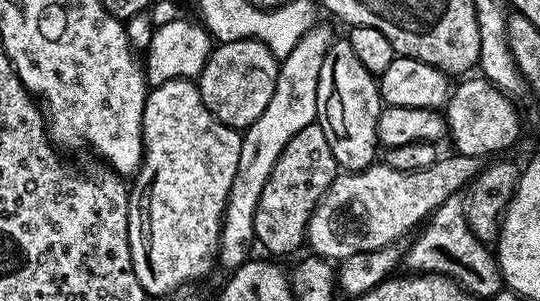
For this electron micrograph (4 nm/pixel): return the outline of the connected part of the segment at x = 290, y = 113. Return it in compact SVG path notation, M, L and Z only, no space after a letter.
M314 26L310 32L299 38L295 50L280 61L277 70L275 94L271 94L271 102L255 122L244 129L239 150L239 166L235 166L235 178L231 178L231 190L227 194L225 215L221 217L221 243L219 245L219 264L232 270L250 259L249 247L254 247L255 210L259 206L259 194L263 194L263 186L267 186L267 178L271 178L271 170L275 170L275 162L279 162L279 154L308 124L317 118L317 87L319 86L319 69L323 66L323 54L333 44L335 33L329 28Z

